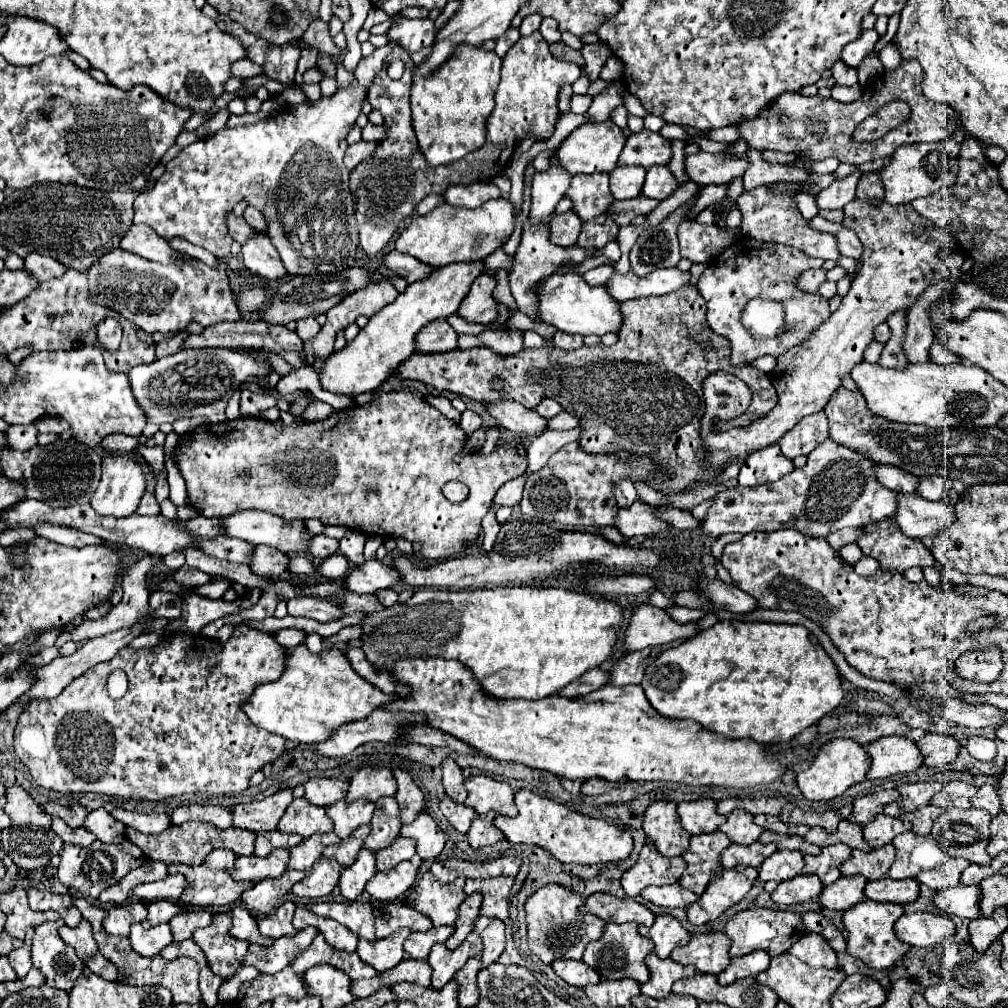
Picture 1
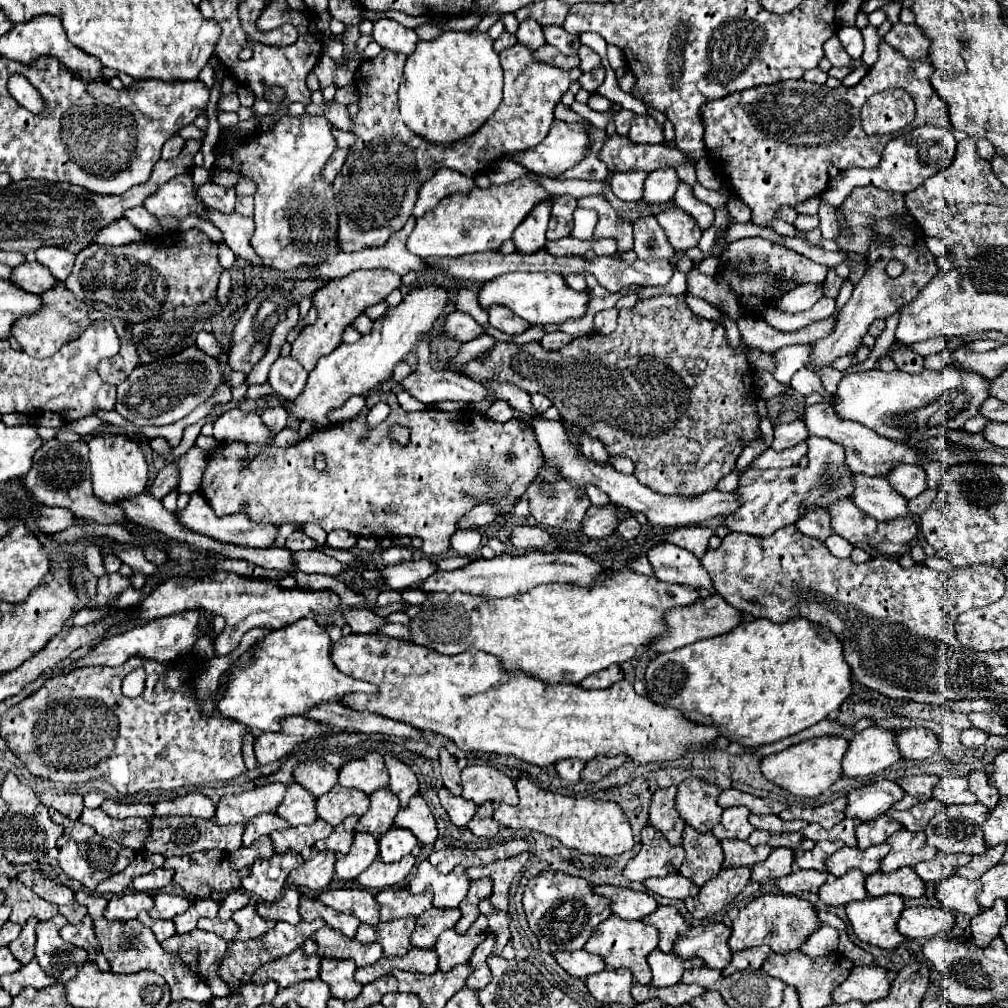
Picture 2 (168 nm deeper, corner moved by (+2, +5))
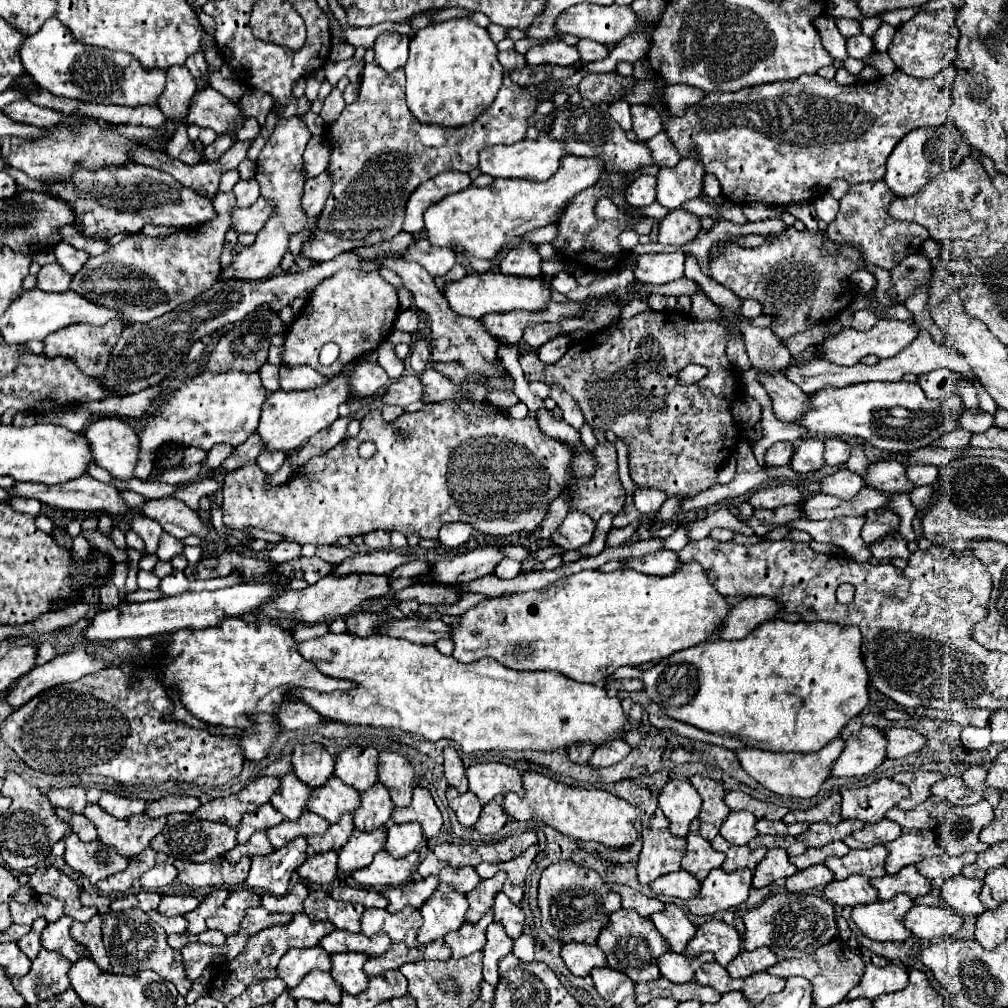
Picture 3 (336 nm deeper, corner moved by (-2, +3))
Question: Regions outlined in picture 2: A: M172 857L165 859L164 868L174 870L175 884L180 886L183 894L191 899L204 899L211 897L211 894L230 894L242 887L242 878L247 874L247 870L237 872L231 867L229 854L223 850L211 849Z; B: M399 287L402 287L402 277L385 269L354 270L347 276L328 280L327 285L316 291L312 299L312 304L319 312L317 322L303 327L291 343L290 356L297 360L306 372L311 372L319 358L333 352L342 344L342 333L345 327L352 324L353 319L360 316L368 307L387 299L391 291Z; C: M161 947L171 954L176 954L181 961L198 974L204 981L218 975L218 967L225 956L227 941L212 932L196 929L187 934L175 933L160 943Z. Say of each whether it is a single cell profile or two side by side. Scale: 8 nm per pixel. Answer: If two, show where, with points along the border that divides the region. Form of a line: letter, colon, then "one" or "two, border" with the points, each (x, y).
A: one
B: one
C: one

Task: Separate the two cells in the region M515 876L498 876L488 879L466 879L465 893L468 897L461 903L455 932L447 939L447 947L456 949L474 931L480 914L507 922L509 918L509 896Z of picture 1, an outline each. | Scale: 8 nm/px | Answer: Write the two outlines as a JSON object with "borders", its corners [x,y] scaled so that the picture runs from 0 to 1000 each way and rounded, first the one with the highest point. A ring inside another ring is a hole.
{"borders":[[[[494,869],[484,872],[462,872],[460,883],[463,888],[476,885],[478,897],[476,907],[503,915],[505,911],[505,889],[511,869]]],[[[476,885],[467,886],[455,899],[453,913],[450,917],[451,925],[442,935],[445,941],[455,939],[462,930],[470,924],[471,914],[476,910],[478,892]]]]}

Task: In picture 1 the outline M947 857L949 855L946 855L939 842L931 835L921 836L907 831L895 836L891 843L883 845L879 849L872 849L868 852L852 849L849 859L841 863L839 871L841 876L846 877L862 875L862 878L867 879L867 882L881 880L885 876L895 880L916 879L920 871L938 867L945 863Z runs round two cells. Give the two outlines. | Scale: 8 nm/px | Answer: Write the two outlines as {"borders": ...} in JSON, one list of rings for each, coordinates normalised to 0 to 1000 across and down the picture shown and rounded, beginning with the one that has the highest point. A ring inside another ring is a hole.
{"borders":[[[[900,824],[899,826],[893,826],[893,828],[888,829],[884,837],[888,840],[888,851],[884,860],[880,863],[880,869],[888,873],[909,872],[913,864],[931,860],[935,856],[938,856],[939,850],[941,850],[935,843],[932,835],[924,828],[914,829],[908,828],[905,824]]],[[[884,836],[861,845],[845,842],[842,852],[834,856],[832,864],[834,869],[855,868],[860,875],[870,874],[880,869],[887,851],[888,840]]]]}

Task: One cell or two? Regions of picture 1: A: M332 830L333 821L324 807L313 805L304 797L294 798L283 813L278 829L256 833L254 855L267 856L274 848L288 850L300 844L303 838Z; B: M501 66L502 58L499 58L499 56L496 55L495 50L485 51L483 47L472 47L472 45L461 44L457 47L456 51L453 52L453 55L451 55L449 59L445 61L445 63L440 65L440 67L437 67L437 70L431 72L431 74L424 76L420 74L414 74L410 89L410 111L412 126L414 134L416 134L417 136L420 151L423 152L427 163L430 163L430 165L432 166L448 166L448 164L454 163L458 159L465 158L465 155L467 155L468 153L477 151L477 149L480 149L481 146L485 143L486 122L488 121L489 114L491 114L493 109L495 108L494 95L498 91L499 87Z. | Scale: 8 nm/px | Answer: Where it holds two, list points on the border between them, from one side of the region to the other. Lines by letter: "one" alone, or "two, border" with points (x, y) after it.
A: two, border (277, 829), (282, 832), (296, 832), (303, 837)
B: one

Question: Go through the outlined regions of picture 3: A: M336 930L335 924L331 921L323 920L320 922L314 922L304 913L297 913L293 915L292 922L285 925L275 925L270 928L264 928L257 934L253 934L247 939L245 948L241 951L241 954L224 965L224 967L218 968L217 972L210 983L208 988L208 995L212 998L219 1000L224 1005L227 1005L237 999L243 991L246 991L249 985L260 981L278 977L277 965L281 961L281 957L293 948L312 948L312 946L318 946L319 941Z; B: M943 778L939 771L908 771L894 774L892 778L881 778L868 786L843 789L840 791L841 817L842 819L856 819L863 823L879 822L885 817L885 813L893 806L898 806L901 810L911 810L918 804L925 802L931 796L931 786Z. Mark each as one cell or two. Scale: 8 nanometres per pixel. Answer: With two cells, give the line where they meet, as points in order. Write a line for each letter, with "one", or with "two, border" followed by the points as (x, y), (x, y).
A: one
B: two, border (891, 779), (902, 783), (908, 789), (908, 793), (896, 805)

